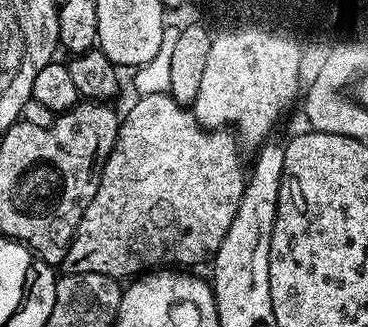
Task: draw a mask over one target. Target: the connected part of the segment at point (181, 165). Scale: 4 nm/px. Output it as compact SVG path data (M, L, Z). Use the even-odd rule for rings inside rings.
M168 92L137 96L134 101L134 104L129 108L129 113L126 116L124 113L120 117L117 141L101 171L99 190L95 190L95 198L91 198L83 218L79 222L77 232L73 236L71 246L67 250L63 262L59 265L62 273L78 272L79 274L87 274L88 272L94 272L95 274L107 274L114 278L122 278L121 276L133 278L146 270L157 270L162 266L189 266L185 264L197 264L200 260L208 261L219 250L219 242L223 242L223 234L227 234L227 230L239 210L239 202L243 198L247 172L244 167L241 169L242 149L239 147L236 135L229 130L205 128L196 120L192 111L186 105L175 102L175 98L169 95Z

